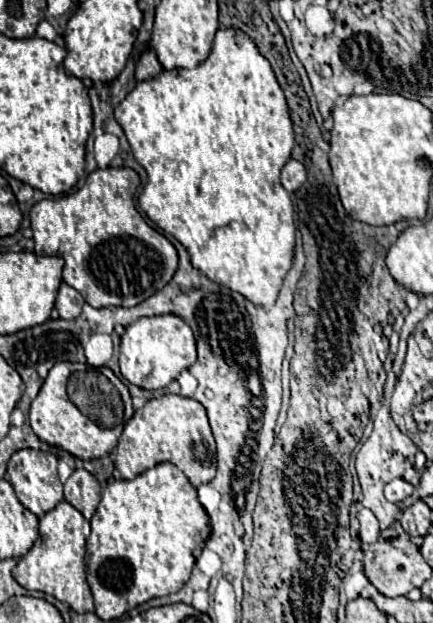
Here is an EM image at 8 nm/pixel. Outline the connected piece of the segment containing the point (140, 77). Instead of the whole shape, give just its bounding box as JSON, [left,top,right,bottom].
[135,49,163,81]

